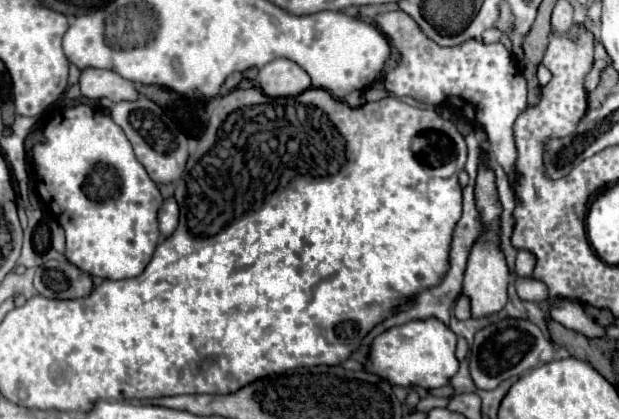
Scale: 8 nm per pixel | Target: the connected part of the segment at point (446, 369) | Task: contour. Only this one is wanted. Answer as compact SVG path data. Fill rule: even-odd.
M438 319L410 321L402 327L394 327L378 335L372 343L370 363L366 369L388 379L400 387L424 387L436 389L448 385L450 377L458 371L458 359L454 355L456 335Z

